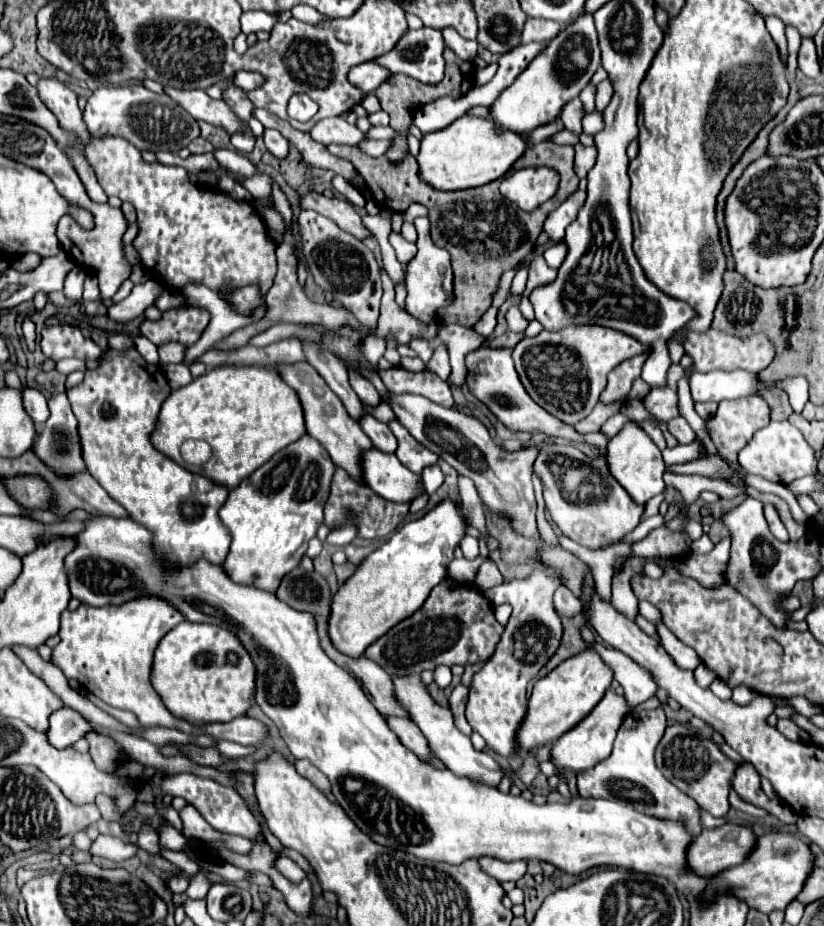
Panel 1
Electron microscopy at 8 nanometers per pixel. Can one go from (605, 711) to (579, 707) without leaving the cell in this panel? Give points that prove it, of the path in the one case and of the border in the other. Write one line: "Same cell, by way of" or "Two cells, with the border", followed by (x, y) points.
Two cells, with the border (553, 743), (561, 735), (568, 732), (570, 728), (576, 726), (580, 720), (583, 720), (596, 707), (596, 704), (600, 703), (604, 694), (610, 689)

